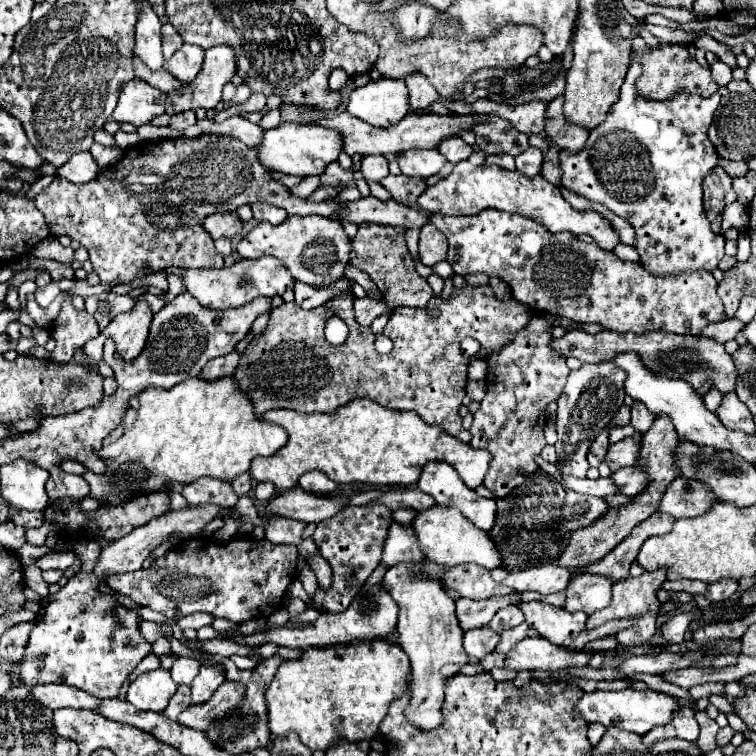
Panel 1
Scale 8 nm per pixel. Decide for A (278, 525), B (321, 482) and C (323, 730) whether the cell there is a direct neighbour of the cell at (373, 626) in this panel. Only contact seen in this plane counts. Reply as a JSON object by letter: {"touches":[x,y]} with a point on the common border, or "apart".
{"A":"apart","B":"apart","C":{"touches":[341,644]}}

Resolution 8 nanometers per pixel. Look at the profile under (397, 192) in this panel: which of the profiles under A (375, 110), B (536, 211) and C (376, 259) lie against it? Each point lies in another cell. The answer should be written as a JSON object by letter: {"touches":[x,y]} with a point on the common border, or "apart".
{"A":"apart","B":{"touches":[419,196]},"C":"apart"}

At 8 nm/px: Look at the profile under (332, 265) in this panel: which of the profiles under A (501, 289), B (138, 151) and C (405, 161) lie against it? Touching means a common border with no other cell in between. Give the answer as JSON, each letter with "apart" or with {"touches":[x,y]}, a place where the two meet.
{"A":"apart","B":{"touches":[311,214]},"C":"apart"}

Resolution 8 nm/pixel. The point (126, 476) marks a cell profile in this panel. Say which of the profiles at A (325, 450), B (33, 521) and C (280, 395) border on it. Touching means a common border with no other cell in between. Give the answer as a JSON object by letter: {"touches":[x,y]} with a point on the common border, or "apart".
{"A":{"touches":[278,449]},"B":"apart","C":{"touches":[247,397]}}

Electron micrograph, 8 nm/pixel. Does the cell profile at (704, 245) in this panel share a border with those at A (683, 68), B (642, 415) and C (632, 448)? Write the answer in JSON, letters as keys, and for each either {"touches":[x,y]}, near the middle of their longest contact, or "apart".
{"A":{"touches":[670,95]},"B":"apart","C":"apart"}

